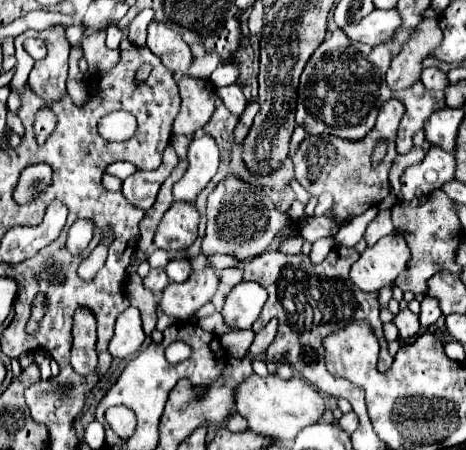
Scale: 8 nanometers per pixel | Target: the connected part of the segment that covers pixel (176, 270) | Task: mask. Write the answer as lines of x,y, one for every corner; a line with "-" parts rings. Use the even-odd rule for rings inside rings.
173,259
173,261
165,267
165,271
167,271
167,275
169,275
169,279
171,279
173,283
183,283
183,281
187,281
189,275
191,275
191,265
189,265
187,259

